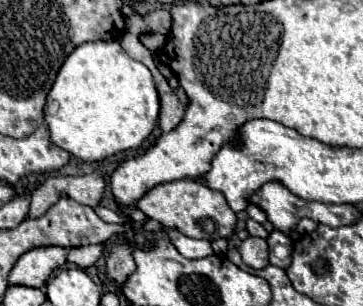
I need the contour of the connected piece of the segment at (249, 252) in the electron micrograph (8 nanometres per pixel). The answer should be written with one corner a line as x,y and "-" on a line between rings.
248,236
240,246
240,254
242,254
244,264
254,270
268,266
268,244
262,238

